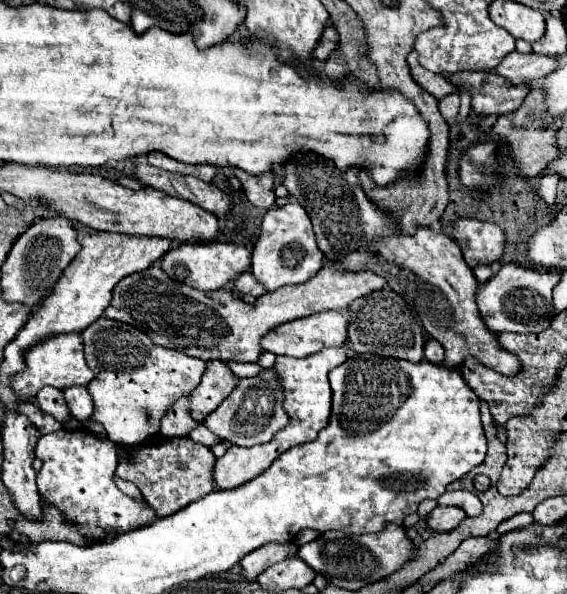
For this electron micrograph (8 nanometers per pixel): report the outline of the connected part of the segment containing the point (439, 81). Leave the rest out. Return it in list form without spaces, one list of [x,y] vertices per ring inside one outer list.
[[[410,52],[410,54],[408,54],[408,66],[410,66],[410,72],[412,72],[414,82],[416,82],[420,88],[424,88],[428,94],[432,94],[434,98],[444,98],[444,96],[448,96],[450,92],[458,92],[458,90],[450,84],[450,80],[446,80],[448,76],[434,74],[434,72],[422,68],[422,66],[418,64],[416,52]]]

